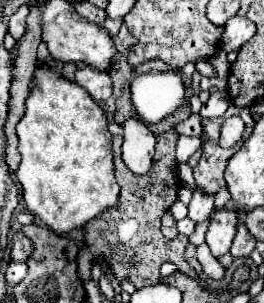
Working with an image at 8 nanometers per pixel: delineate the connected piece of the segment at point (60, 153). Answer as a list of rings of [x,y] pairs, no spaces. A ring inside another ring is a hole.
[[[39,63],[35,67],[33,81],[35,87],[25,101],[25,115],[17,123],[19,153],[23,157],[17,169],[17,179],[23,185],[25,205],[31,215],[39,217],[47,227],[61,235],[71,229],[81,229],[101,211],[111,209],[119,197],[119,185],[113,175],[111,133],[107,129],[105,113],[81,85],[63,79],[45,63]]]

